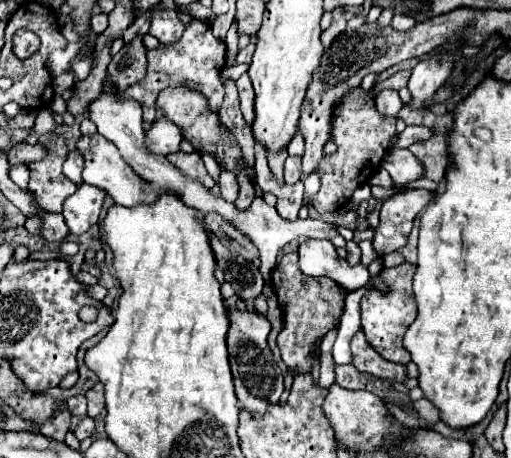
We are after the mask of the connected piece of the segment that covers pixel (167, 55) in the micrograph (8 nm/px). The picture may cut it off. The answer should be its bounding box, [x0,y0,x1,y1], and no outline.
[118,21,226,123]

